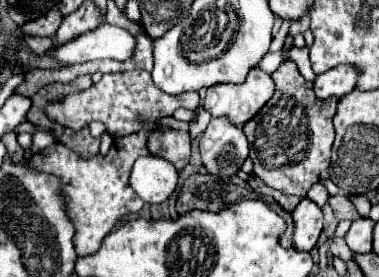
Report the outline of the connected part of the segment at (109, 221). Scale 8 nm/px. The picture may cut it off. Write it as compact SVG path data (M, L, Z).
M139 130L137 134L117 138L105 156L95 154L93 158L81 158L57 142L43 150L43 154L35 154L31 158L31 166L35 170L63 178L63 194L67 196L67 212L75 222L75 250L79 256L95 254L101 248L103 238L123 216L139 212L144 206L144 202L131 190L129 174L139 156L149 156L149 148L145 146L149 134L153 134L153 130Z

